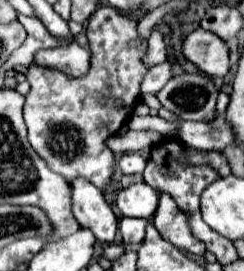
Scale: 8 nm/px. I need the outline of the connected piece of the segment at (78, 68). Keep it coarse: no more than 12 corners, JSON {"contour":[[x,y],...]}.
{"contour":[[79,44],[39,50],[35,64],[69,78],[89,72],[89,50]]}

